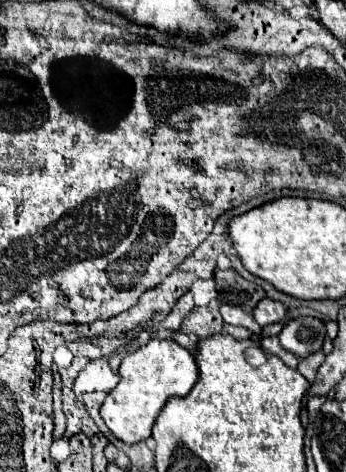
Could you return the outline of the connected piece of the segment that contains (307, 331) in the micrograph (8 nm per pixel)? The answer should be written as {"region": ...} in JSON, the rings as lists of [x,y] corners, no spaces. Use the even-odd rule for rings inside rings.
{"region":[[[293,318],[283,326],[279,340],[285,350],[305,358],[321,350],[325,340],[325,326],[317,318]]]}

